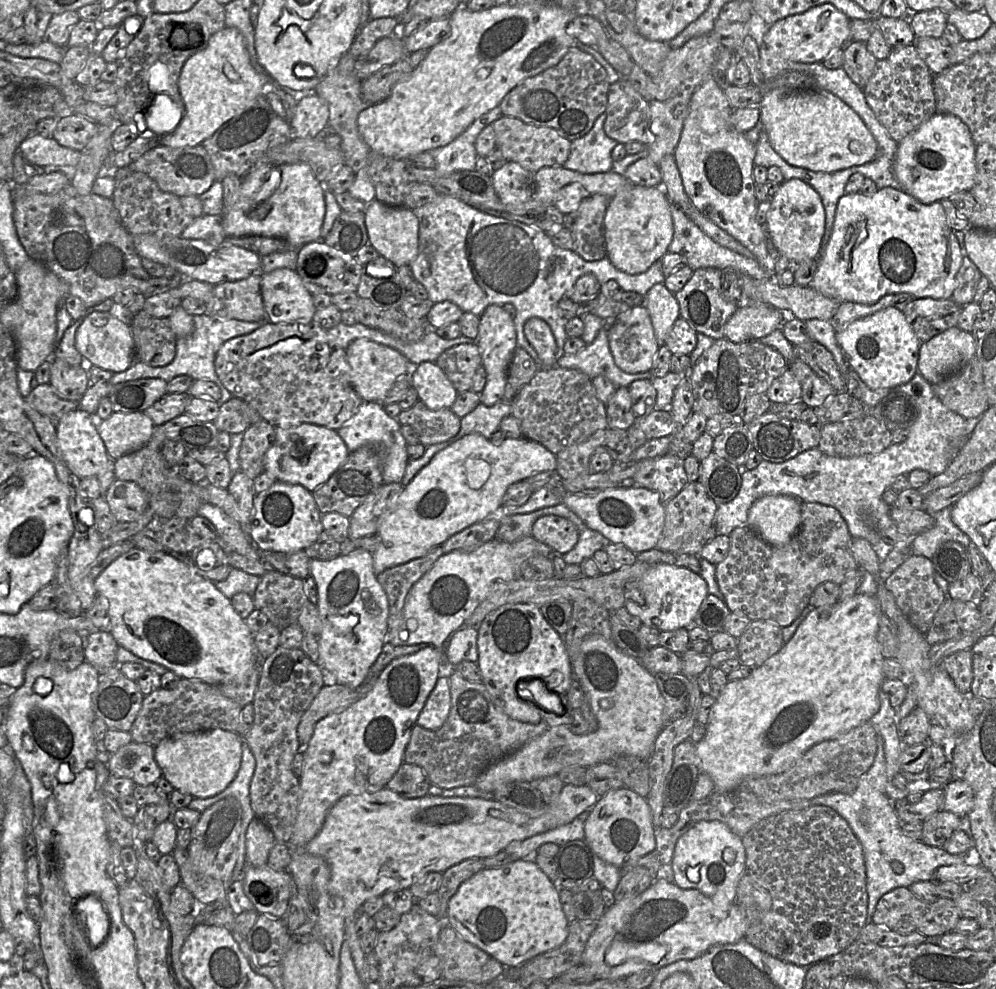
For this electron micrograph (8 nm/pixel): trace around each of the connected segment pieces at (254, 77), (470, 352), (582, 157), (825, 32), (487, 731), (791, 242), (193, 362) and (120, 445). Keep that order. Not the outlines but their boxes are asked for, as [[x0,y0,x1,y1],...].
[[160,26,280,148],[436,343,482,393],[562,113,618,174],[763,3,850,63],[404,671,549,789],[766,179,825,265],[110,314,266,403],[98,412,155,460]]

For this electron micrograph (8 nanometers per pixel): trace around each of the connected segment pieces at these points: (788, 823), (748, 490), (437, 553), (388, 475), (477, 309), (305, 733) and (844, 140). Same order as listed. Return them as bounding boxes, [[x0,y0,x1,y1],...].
[[735,805,868,967],[715,370,978,561],[376,546,442,632],[337,401,410,484],[409,194,666,387],[297,677,378,748],[759,88,879,172]]

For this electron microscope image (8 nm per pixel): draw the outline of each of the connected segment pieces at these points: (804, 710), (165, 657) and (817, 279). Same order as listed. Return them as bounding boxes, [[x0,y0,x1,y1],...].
[[696,593,886,792],[94,547,255,686],[810,187,963,304]]

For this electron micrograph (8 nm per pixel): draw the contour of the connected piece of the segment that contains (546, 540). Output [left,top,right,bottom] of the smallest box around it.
[531,515,578,555]

